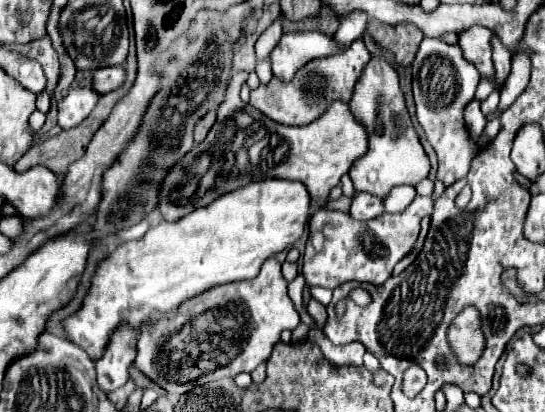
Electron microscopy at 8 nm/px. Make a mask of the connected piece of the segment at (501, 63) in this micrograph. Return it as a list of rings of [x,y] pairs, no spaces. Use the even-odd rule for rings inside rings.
[[[493,37],[493,63],[495,63],[495,83],[497,83],[497,89],[501,89],[509,77],[511,53],[507,53],[503,45],[499,43],[499,39],[495,37]]]

